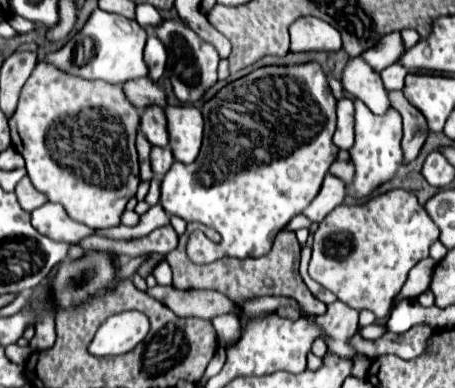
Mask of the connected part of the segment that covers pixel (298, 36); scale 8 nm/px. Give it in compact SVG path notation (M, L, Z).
M302 16L290 26L290 50L302 52L302 50L326 50L336 52L342 48L340 32L334 30L324 20L318 20L314 16Z

